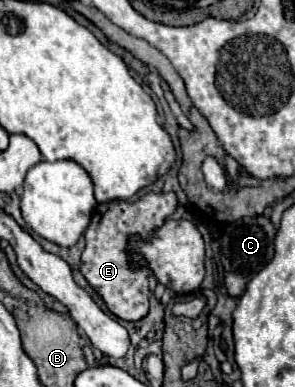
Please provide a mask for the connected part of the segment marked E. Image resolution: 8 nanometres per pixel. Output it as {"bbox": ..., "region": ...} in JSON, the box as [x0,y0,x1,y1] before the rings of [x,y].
{"bbox":[81,192,179,320],"region":[[[161,192],[161,194],[145,194],[137,202],[127,200],[113,200],[105,204],[97,204],[93,210],[91,224],[85,230],[85,250],[81,254],[81,274],[91,284],[91,288],[103,298],[107,308],[121,320],[141,320],[149,312],[149,270],[131,270],[129,268],[129,254],[125,252],[125,244],[129,236],[143,234],[149,236],[157,226],[165,222],[177,210],[179,202],[175,192]]]}

